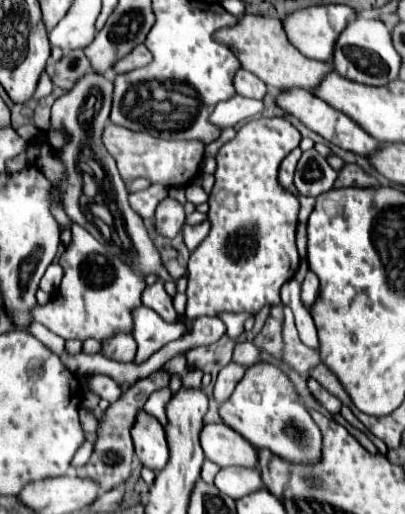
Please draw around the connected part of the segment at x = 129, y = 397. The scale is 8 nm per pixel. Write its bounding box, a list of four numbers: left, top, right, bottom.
[76,372,170,492]

